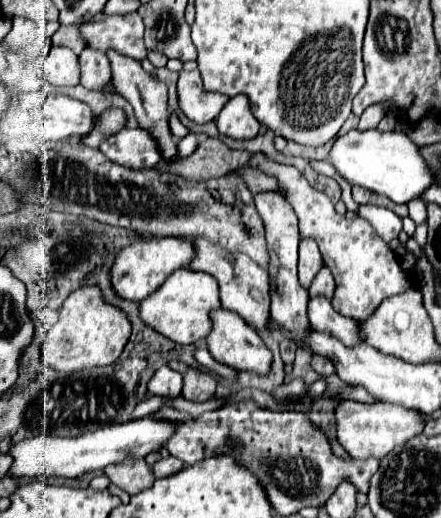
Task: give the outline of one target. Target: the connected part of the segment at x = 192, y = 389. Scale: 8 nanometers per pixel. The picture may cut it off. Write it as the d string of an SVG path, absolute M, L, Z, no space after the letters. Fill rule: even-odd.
M168 361L168 367L176 369L182 373L184 377L184 387L182 387L182 395L188 401L208 401L214 397L216 391L216 377L212 377L210 373L204 373L200 369L194 369L182 361Z

